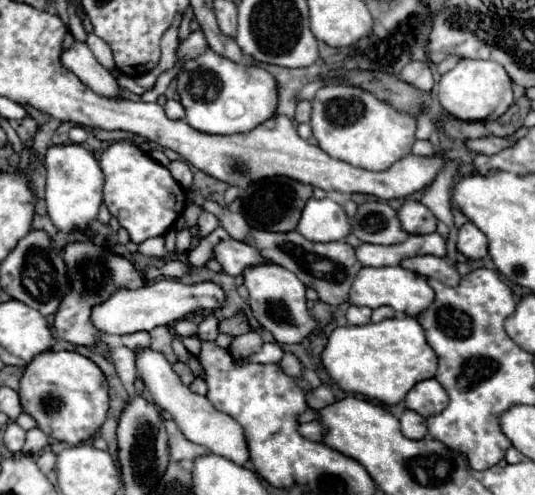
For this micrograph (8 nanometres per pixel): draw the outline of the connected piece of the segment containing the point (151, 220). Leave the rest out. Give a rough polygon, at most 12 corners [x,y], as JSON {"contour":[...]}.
{"contour":[[131,141],[101,153],[103,203],[133,243],[187,205],[167,167]]}

